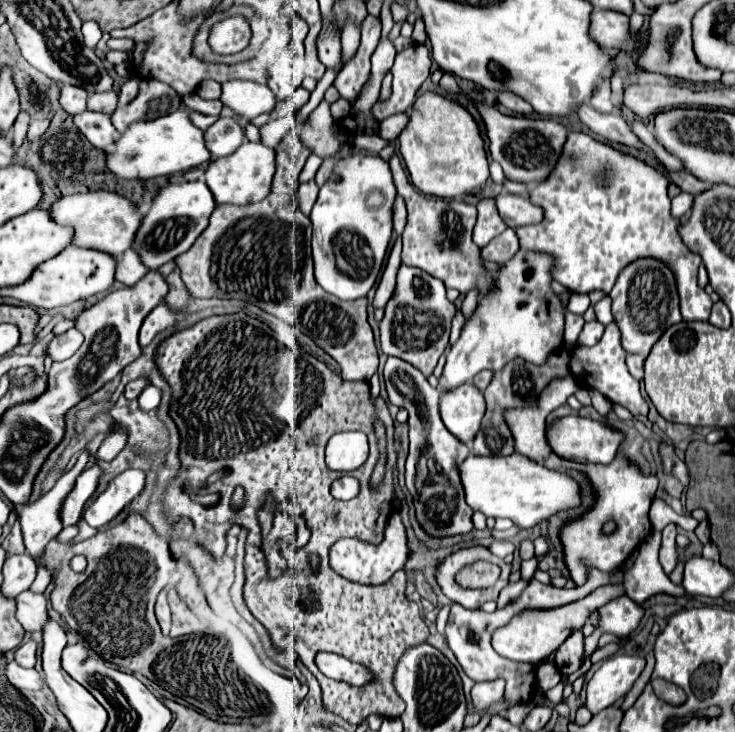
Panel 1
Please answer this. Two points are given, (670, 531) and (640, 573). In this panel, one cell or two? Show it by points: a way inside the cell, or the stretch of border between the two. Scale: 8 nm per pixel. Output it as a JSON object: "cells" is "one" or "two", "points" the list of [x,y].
{"cells":"two","points":[[661,532],[662,540],[660,550],[658,553],[658,559],[660,561],[660,564],[662,565],[662,569],[668,576]]}

